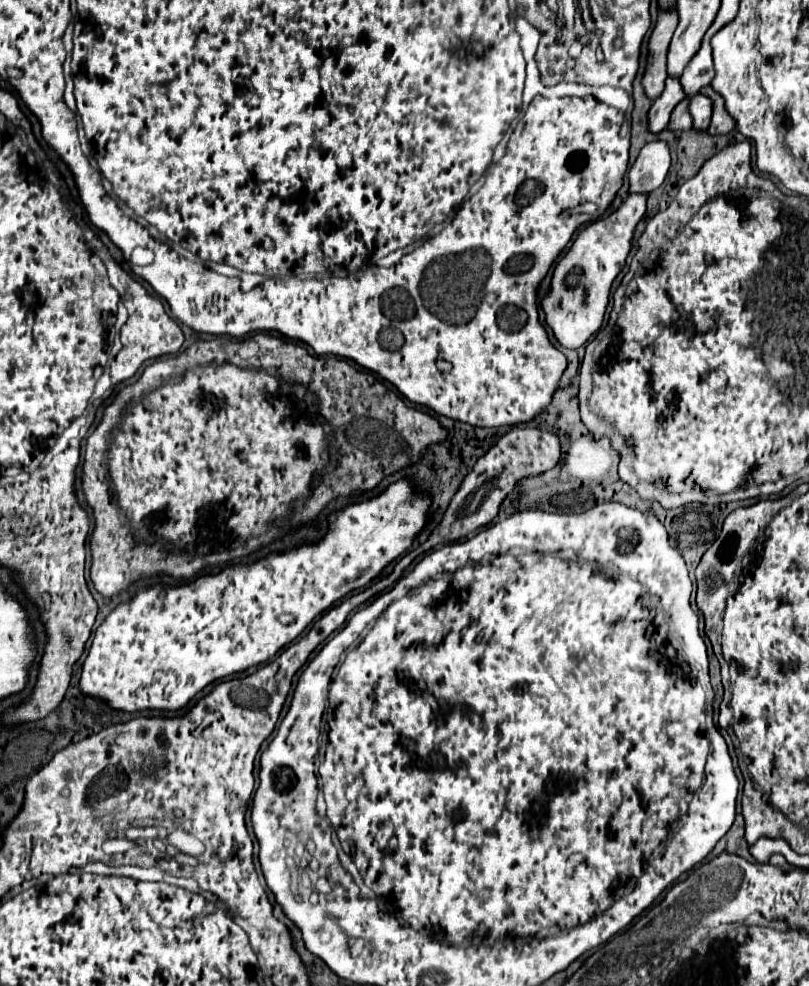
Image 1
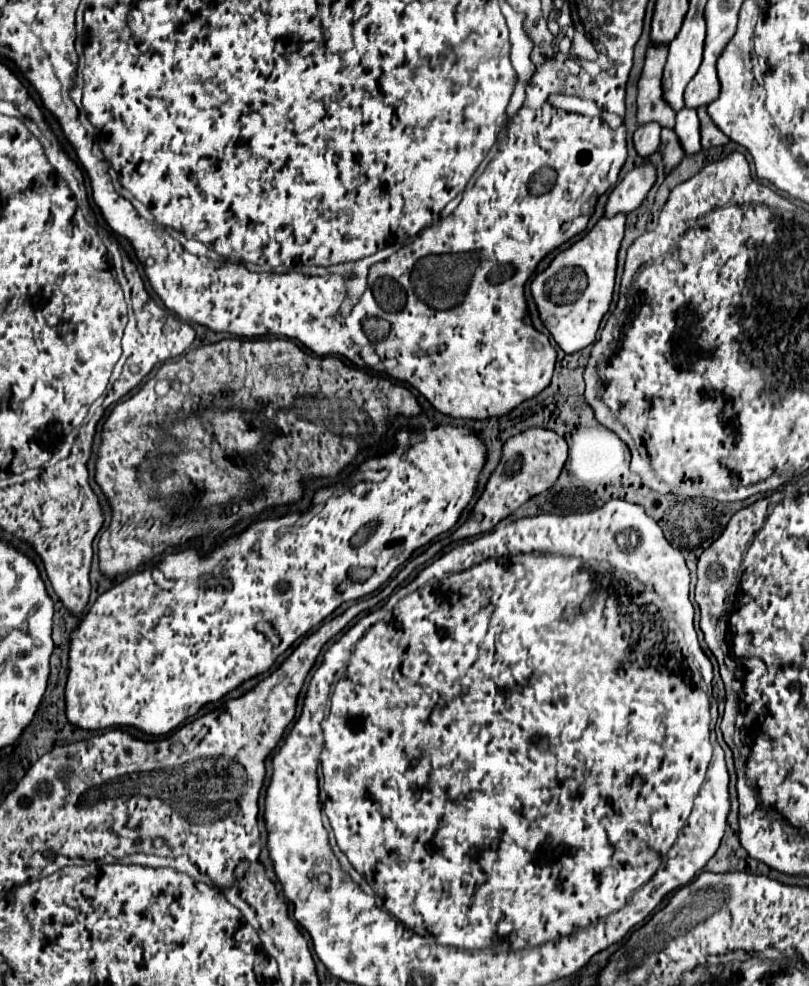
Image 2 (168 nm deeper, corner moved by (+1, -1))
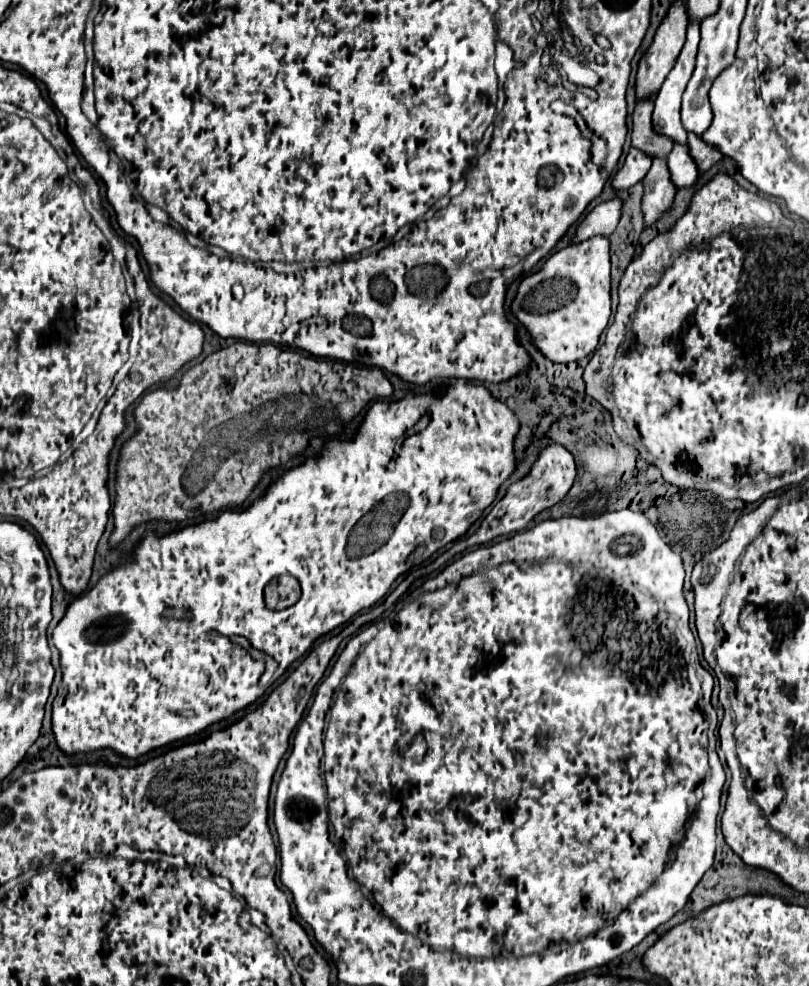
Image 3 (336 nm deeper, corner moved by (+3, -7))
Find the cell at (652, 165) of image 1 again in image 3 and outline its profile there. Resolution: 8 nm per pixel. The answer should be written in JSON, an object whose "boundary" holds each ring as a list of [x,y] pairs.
{"boundary":[[[614,197],[606,203],[596,205],[586,215],[586,219],[578,227],[576,241],[584,241],[584,239],[594,237],[594,235],[606,235],[608,237],[610,233],[614,233],[618,221],[620,221],[620,197]]]}

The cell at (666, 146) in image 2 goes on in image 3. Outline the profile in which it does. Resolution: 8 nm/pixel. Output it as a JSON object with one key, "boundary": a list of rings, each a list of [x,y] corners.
{"boundary":[[[652,161],[652,167],[644,177],[642,211],[644,211],[646,225],[654,223],[664,211],[668,211],[668,207],[672,205],[674,193],[676,193],[676,187],[670,179],[666,161]]]}

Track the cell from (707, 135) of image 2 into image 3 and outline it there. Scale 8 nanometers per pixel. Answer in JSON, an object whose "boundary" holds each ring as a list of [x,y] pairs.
{"boundary":[[[688,133],[688,145],[690,145],[690,155],[698,165],[698,171],[706,171],[716,161],[722,159],[722,153],[714,145],[708,145],[702,137],[696,137],[694,133]]]}

